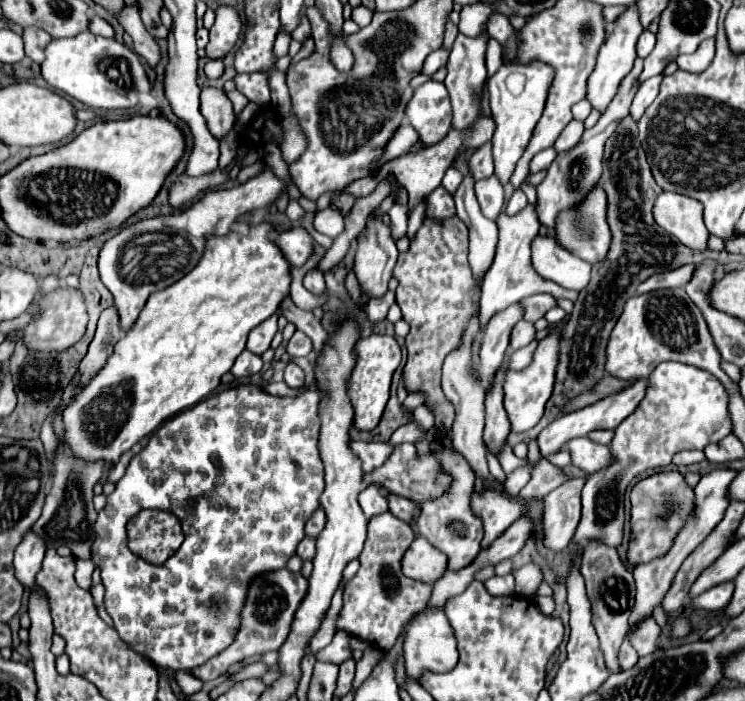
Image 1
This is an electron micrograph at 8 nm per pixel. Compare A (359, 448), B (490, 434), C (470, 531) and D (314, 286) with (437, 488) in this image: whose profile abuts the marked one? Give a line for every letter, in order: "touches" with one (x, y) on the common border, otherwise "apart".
A: touches (382, 464)
B: apart
C: touches (445, 472)
D: apart

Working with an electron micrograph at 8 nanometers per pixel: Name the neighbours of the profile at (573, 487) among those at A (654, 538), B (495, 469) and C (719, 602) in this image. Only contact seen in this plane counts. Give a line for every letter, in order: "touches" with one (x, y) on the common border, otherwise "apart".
A: apart
B: apart
C: apart

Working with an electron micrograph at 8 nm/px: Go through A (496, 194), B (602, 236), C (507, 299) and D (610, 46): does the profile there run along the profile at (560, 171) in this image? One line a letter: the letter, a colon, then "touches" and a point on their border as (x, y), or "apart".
A: apart
B: touches (561, 212)
C: touches (536, 214)
D: touches (619, 85)

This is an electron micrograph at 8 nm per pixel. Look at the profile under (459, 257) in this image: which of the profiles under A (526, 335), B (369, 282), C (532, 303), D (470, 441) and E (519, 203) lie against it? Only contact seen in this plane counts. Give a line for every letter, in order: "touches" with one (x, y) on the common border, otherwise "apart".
A: apart
B: touches (395, 264)
C: apart
D: touches (441, 372)
E: apart

